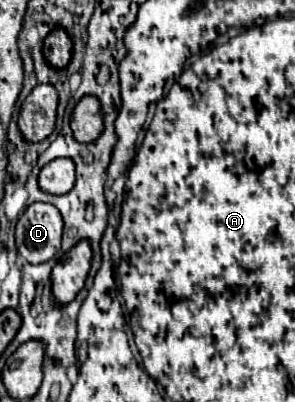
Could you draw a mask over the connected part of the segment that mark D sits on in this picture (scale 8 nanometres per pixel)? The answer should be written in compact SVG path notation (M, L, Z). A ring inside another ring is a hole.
M31 203L17 221L17 251L29 263L43 263L55 257L61 247L63 217L51 203Z

